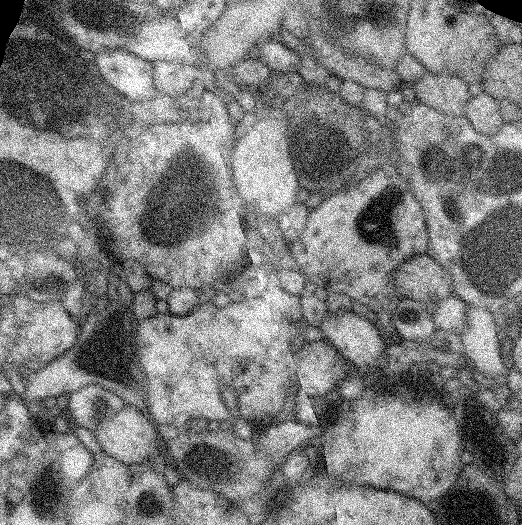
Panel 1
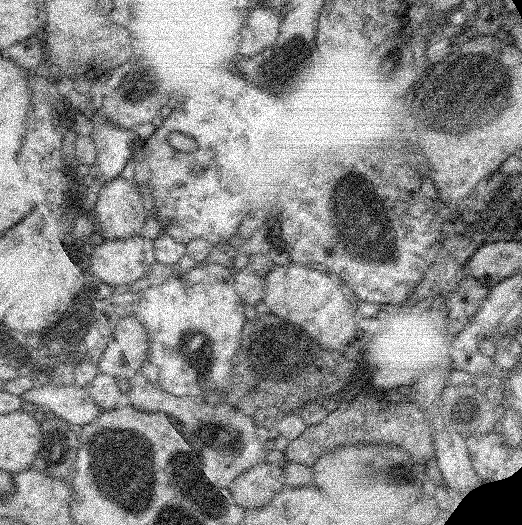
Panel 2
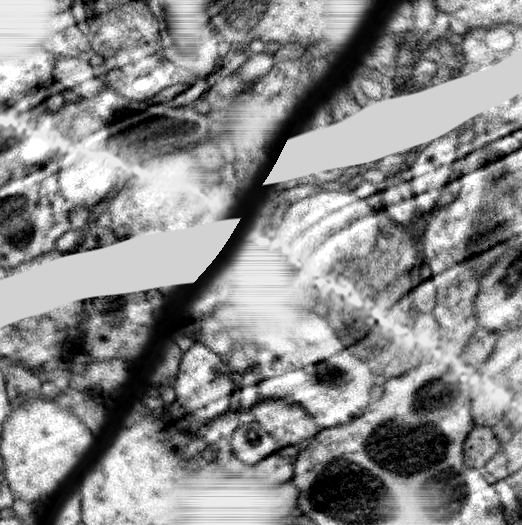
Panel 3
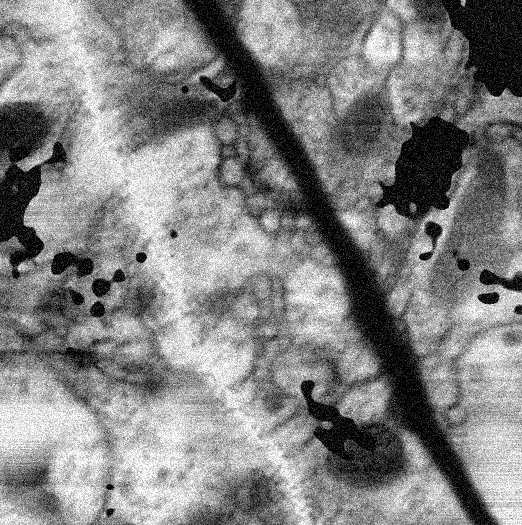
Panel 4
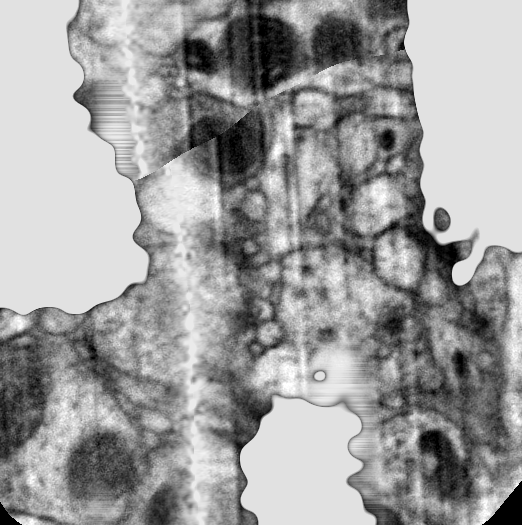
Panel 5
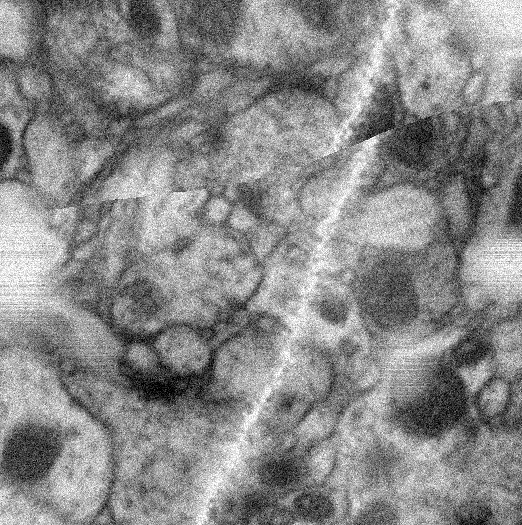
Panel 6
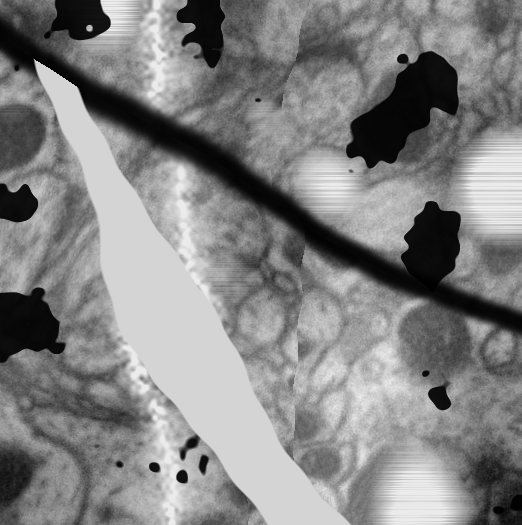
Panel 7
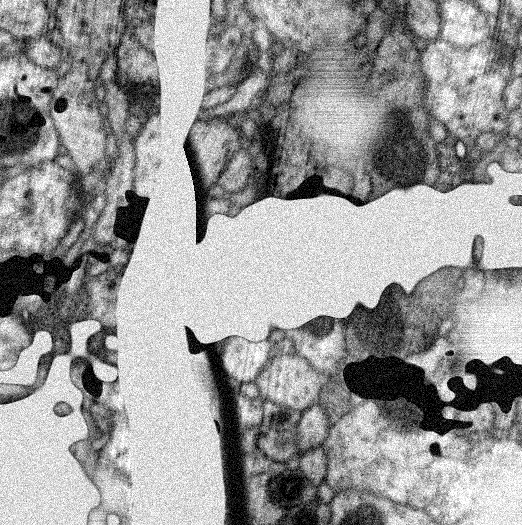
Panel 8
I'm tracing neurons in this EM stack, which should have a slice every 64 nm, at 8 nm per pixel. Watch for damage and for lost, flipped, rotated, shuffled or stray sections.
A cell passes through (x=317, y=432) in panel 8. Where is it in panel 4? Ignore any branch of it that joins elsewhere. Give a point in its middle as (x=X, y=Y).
(x=294, y=433)

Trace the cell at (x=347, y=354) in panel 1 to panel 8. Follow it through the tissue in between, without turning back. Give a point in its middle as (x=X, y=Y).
(x=247, y=348)

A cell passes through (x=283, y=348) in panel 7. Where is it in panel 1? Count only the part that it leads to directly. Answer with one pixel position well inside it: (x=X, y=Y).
(x=422, y=279)

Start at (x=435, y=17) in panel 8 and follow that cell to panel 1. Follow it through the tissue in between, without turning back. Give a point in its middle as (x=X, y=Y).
(x=131, y=76)

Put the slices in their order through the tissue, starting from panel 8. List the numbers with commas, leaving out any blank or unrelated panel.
8, 7, 6, 5, 4, 3, 2, 1

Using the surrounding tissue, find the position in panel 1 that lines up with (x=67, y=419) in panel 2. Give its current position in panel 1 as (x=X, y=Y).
(x=493, y=324)

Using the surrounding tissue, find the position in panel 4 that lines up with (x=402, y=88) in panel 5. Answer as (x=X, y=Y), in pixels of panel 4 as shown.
(x=301, y=447)

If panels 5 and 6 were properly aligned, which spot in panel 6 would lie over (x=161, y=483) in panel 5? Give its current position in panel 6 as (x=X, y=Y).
(x=162, y=43)

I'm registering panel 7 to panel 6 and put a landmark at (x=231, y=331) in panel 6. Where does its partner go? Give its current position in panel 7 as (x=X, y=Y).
(x=248, y=290)

